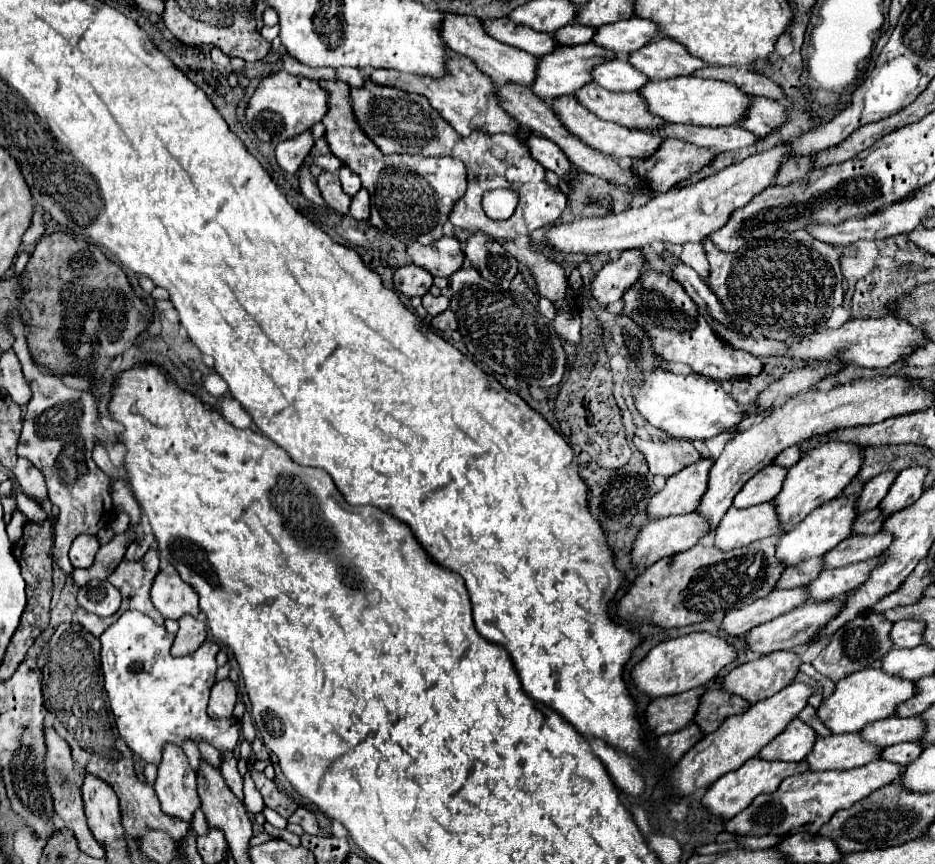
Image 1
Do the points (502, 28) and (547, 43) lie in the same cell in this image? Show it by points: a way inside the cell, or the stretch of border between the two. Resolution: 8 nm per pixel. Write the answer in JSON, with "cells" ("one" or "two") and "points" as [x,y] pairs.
{"cells":"one","points":[[505,34]]}

